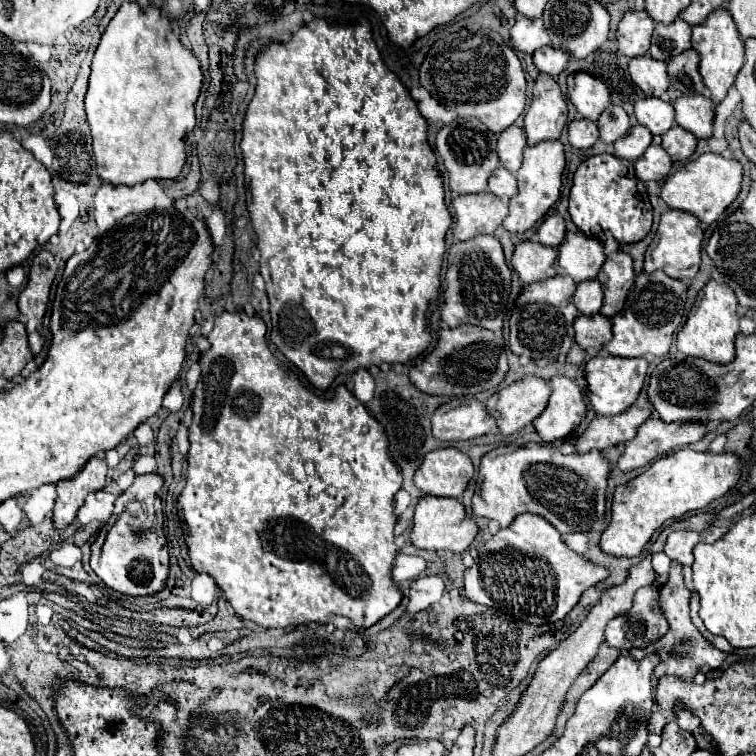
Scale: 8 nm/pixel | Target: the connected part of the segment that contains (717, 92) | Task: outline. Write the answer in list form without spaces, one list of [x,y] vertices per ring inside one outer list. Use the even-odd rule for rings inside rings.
[[[717,8],[717,10],[713,10],[713,14],[707,16],[705,22],[693,26],[691,44],[693,44],[693,50],[697,50],[701,56],[699,72],[703,76],[705,86],[711,90],[711,100],[721,102],[745,62],[745,46],[743,46],[741,34],[739,34],[729,10]]]

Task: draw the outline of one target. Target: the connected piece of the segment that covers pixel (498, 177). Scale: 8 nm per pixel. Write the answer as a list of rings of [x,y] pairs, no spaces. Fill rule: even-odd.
[[[497,168],[489,178],[489,192],[493,192],[499,198],[513,198],[517,194],[517,178],[505,168]]]

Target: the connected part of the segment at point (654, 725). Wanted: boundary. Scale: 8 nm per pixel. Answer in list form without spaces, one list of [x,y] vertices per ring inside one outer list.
[[[653,712],[653,716],[651,716],[647,728],[649,728],[649,732],[653,732],[653,734],[661,734],[663,728],[665,728],[665,724],[667,724],[665,716],[663,716],[661,712]]]

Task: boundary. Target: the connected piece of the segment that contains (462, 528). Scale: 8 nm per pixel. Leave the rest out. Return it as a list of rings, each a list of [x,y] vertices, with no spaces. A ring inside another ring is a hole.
[[[423,496],[415,506],[411,542],[423,550],[451,550],[451,552],[465,552],[469,544],[475,540],[479,528],[473,518],[467,516],[463,504],[457,498],[437,498],[437,496]]]

